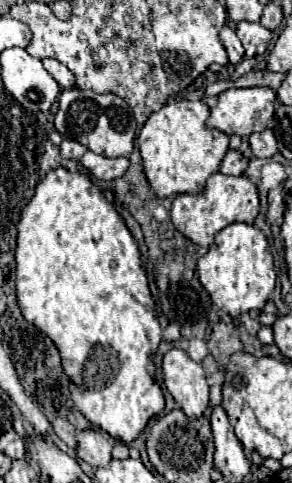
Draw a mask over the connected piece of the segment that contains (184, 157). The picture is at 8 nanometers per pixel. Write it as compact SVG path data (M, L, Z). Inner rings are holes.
M178 99L168 101L162 109L154 111L142 127L142 165L152 191L158 197L178 193L200 193L206 179L218 171L226 151L228 135L218 129L208 129L206 119L210 107L204 101Z

